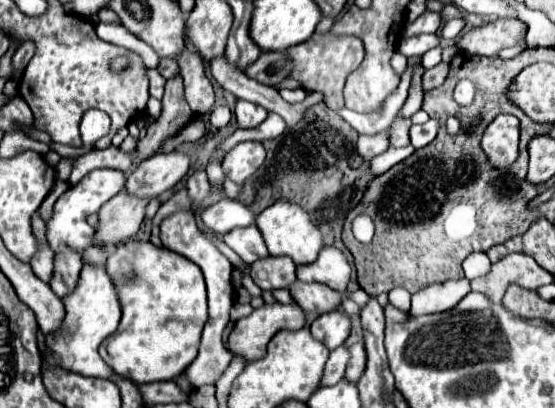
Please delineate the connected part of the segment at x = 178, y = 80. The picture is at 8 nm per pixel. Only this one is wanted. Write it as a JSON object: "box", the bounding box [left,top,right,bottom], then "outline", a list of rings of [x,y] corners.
{"box":[138,76,192,158],"outline":[[[174,76],[168,80],[166,84],[166,92],[162,98],[162,114],[148,126],[148,132],[142,140],[138,140],[138,152],[140,156],[148,158],[150,154],[154,154],[160,144],[174,136],[188,120],[192,118],[190,106],[184,100],[184,84],[182,84],[182,76]]]}

